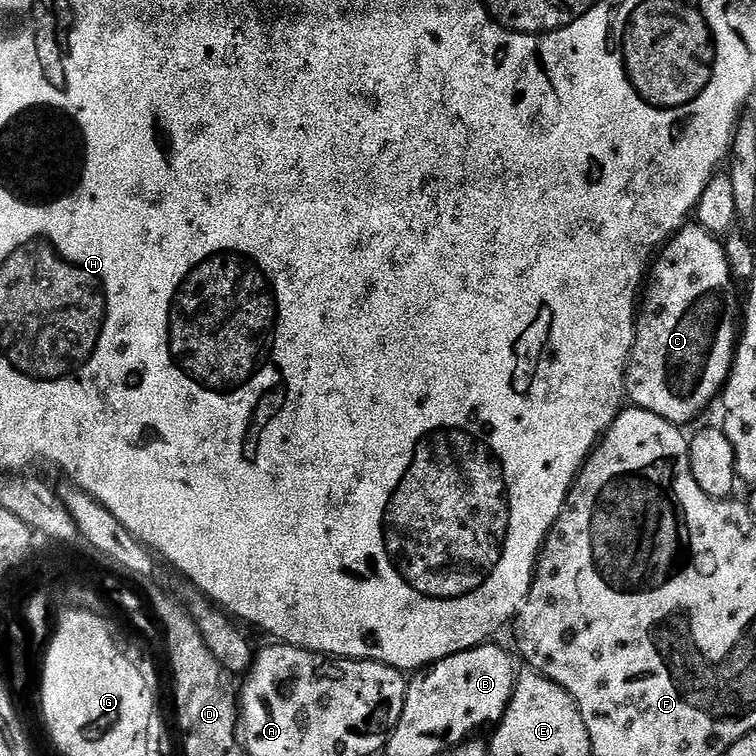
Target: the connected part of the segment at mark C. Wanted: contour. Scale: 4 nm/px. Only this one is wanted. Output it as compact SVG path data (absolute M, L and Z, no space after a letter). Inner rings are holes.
M689 222L660 249L658 255L650 265L650 271L646 276L646 287L642 292L642 303L638 308L636 317L636 341L632 347L632 358L628 361L628 367L624 373L624 386L626 396L635 407L658 414L658 418L666 418L670 423L677 426L685 426L712 399L719 397L724 390L724 384L728 381L728 375L732 369L732 360L736 356L736 342L738 333L742 327L742 296L736 293L738 281L730 270L730 262L724 253L724 245L715 235L708 232L697 222Z

